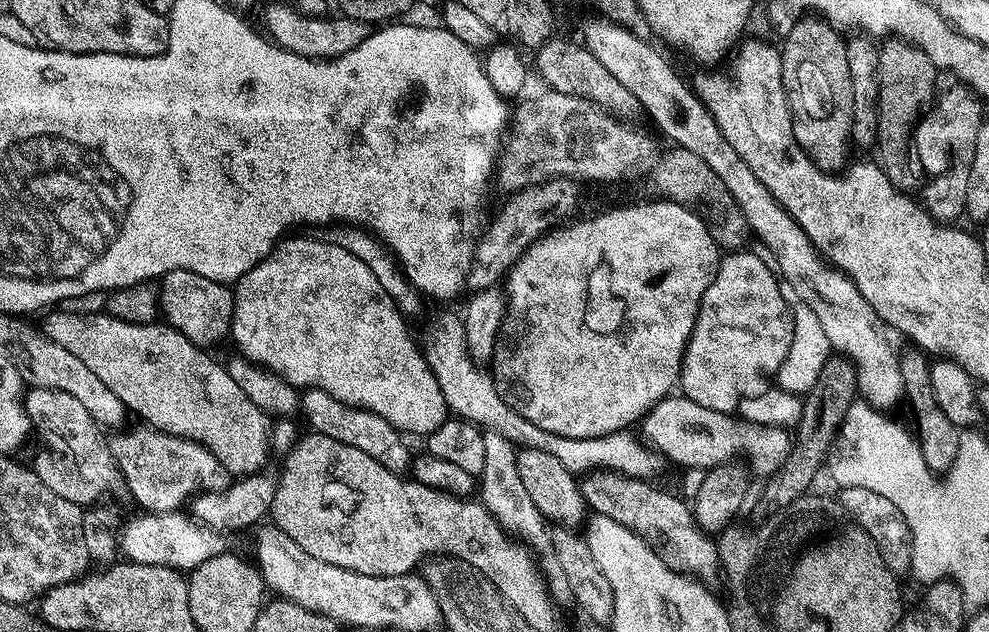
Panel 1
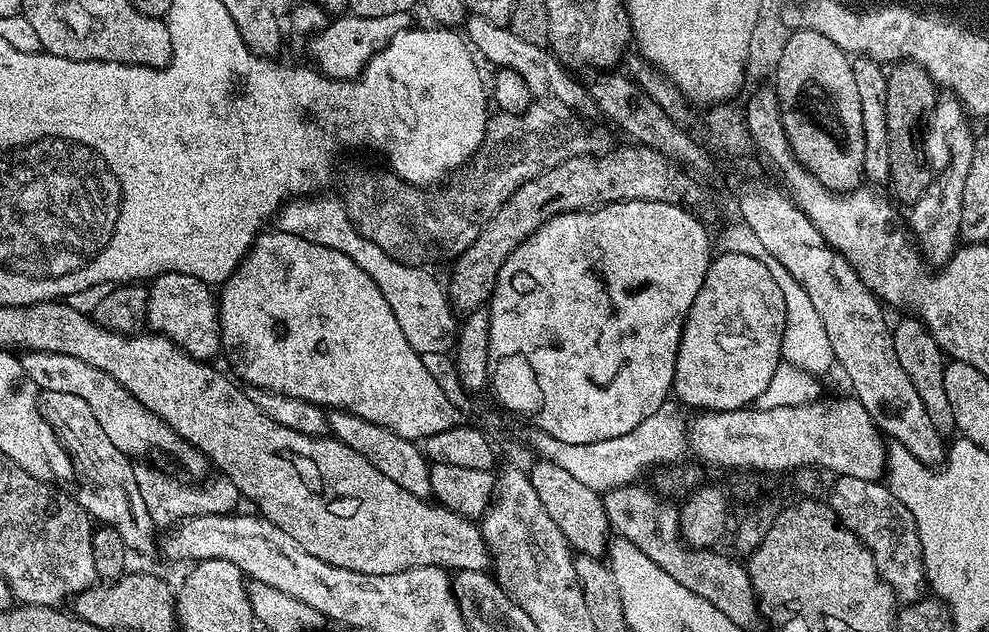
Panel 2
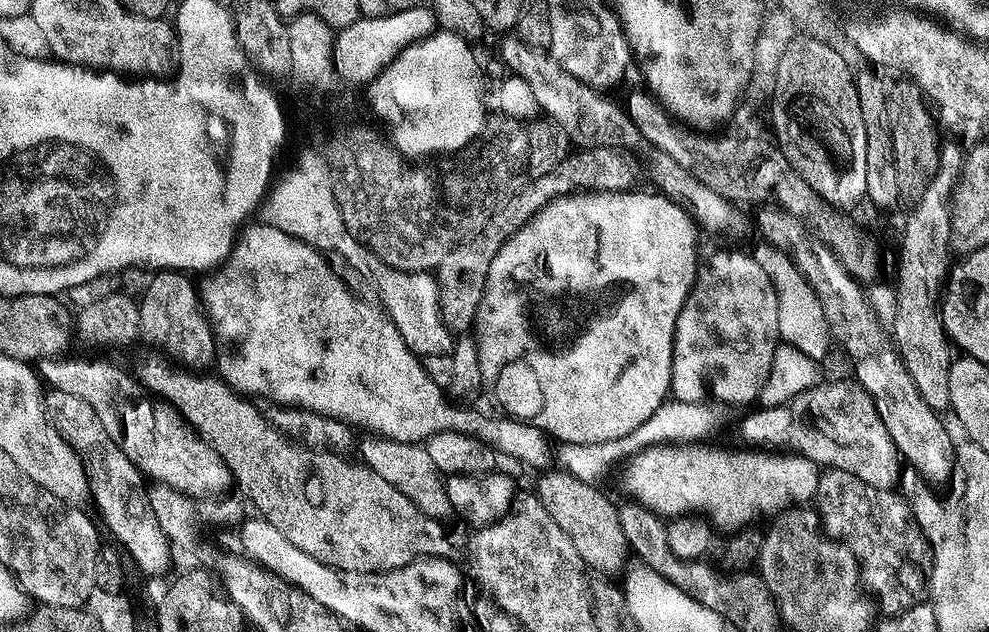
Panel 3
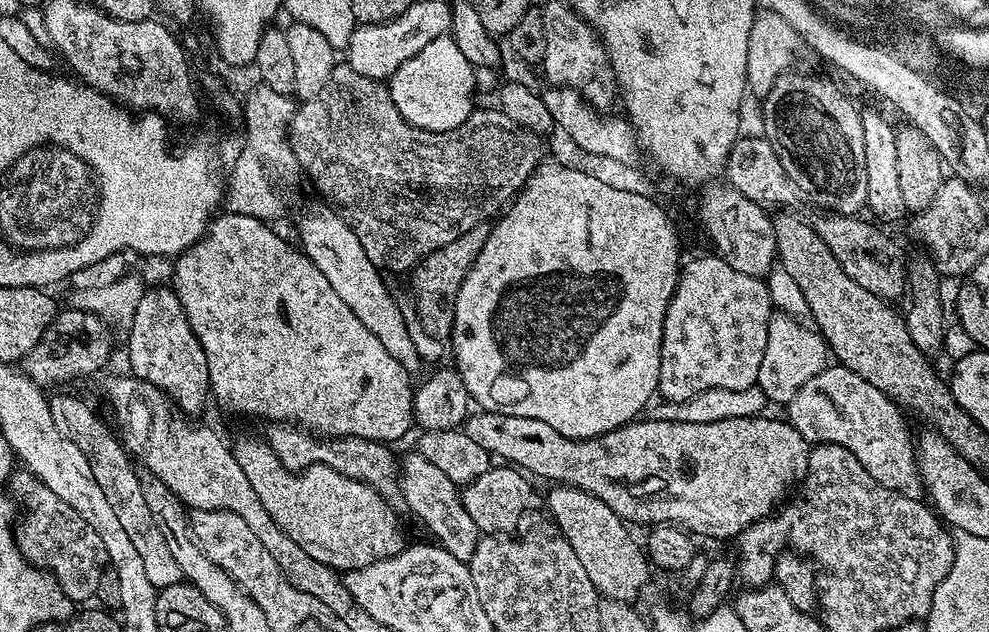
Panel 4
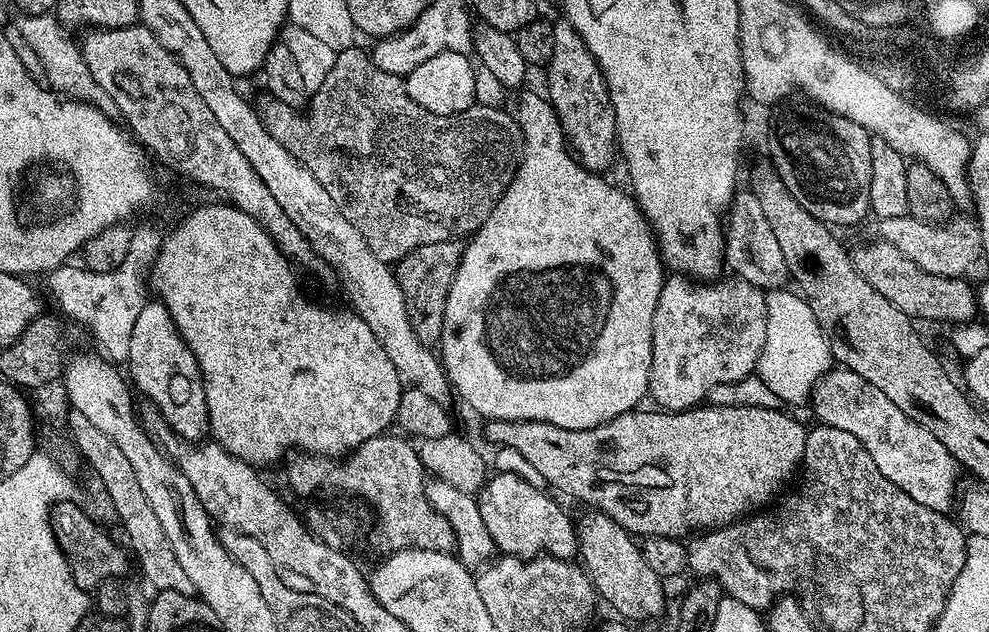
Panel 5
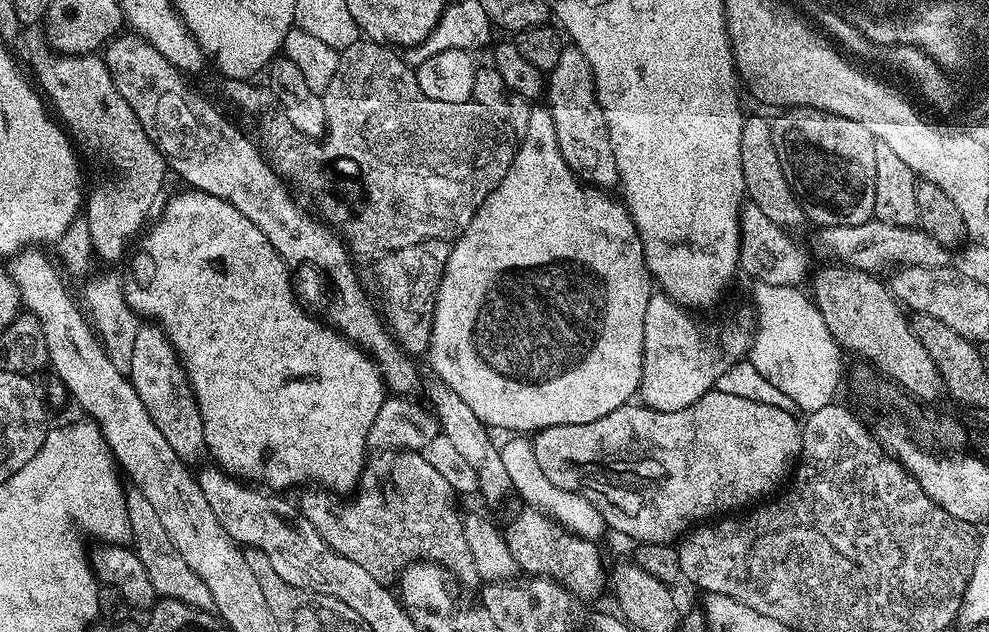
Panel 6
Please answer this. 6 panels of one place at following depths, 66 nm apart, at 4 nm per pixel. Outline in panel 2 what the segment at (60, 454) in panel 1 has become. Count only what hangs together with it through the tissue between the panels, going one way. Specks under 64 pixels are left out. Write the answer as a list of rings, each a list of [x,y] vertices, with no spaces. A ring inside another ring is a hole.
[[[40,392],[40,413],[42,418],[54,430],[60,444],[68,451],[75,471],[80,476],[80,489],[74,492],[74,498],[92,517],[93,521],[104,526],[111,526],[122,534],[124,547],[136,552],[148,552],[152,548],[152,531],[156,524],[154,513],[146,510],[146,501],[138,491],[138,482],[134,478],[134,464],[127,454],[118,450],[114,442],[102,430],[94,410],[78,398],[78,394],[58,394]]]

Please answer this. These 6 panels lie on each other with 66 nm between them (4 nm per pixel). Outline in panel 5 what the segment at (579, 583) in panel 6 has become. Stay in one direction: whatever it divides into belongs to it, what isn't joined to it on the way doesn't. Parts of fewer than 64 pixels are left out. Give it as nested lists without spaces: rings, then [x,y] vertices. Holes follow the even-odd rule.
[[[497,471],[489,475],[478,493],[477,506],[495,547],[503,555],[532,560],[547,553],[556,559],[569,561],[577,555],[578,541],[574,520],[564,513],[559,499],[551,500],[547,494],[549,495],[543,487],[530,484],[509,472]]]

